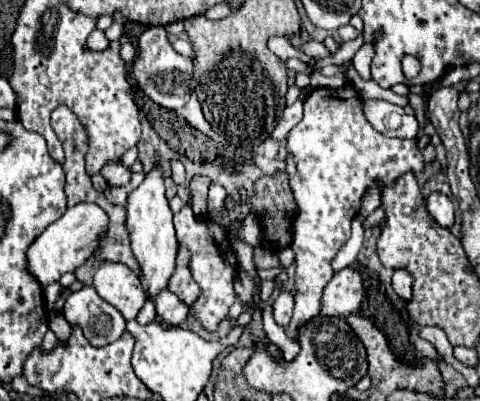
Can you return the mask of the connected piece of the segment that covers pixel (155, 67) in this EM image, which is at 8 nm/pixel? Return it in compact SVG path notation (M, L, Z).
M149 26L145 28L137 38L137 56L133 60L133 76L139 84L139 88L157 104L179 110L185 106L191 98L191 92L195 90L195 78L193 78L193 62L191 58L179 56L171 42L167 40L167 32L163 26Z

